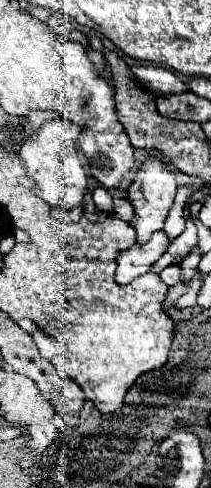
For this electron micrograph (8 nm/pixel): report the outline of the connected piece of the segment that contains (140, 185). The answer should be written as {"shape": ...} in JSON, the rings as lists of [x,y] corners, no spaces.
{"shape":[[[159,155],[157,157],[147,157],[141,167],[135,171],[135,179],[129,187],[129,197],[131,205],[135,207],[137,221],[133,223],[137,231],[137,243],[147,243],[151,239],[151,233],[157,229],[163,229],[163,223],[175,203],[175,193],[177,193],[177,181],[175,181],[175,171],[165,163]]]}

